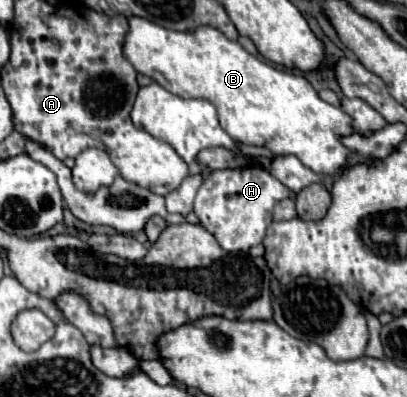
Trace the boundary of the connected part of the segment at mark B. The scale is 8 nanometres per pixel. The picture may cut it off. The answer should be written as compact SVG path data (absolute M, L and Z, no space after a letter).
M142 17L128 19L128 31L122 51L124 57L134 65L136 73L152 77L170 93L184 99L200 97L214 103L218 109L218 121L232 139L248 145L266 147L276 155L296 155L308 169L316 173L332 175L344 167L348 149L340 143L340 137L354 131L350 125L350 117L340 107L322 101L302 73L294 74L260 61L258 57L250 55L240 43L226 39L220 31L212 27L198 27L194 31L172 31Z

